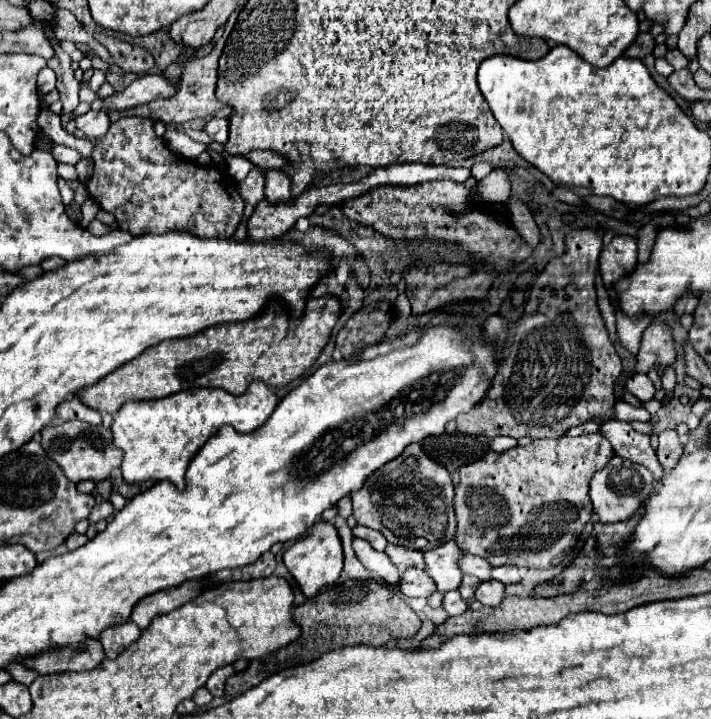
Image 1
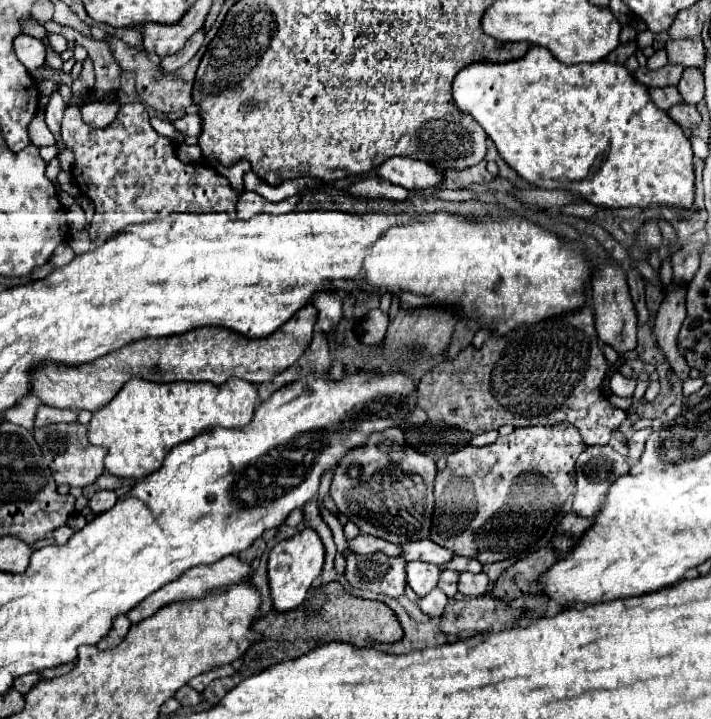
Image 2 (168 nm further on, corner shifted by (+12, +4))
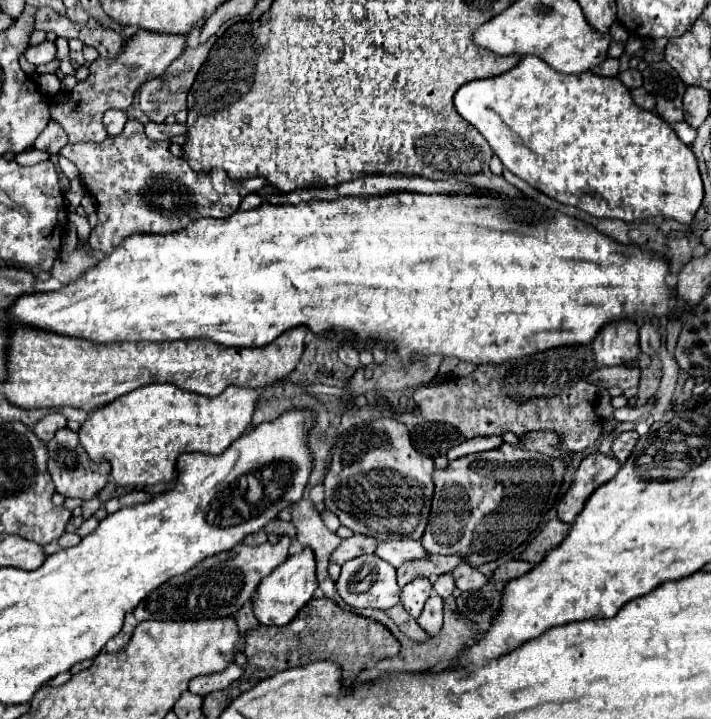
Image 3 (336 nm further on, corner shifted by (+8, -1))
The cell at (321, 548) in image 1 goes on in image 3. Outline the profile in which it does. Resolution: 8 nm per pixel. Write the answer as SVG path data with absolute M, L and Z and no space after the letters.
M304 548L300 554L290 556L284 564L280 564L278 568L274 568L260 582L260 588L258 588L256 598L252 602L254 616L264 626L284 626L312 598L312 594L314 594L316 588L318 588L318 582L316 582L316 562L312 560L312 552L308 552Z

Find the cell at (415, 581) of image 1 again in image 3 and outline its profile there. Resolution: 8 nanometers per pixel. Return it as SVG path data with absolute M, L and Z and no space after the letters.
M364 554L360 558L350 560L342 566L340 578L336 582L336 590L340 598L352 606L352 608L380 608L388 610L400 602L400 586L396 582L396 568L392 568L388 562L380 560L374 554Z

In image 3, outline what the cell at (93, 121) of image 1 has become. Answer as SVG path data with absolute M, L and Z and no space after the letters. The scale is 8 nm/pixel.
M108 110L108 112L104 114L104 128L106 128L106 132L108 132L110 136L116 136L116 134L122 132L126 120L128 120L128 118L126 118L126 112L124 112L124 110Z

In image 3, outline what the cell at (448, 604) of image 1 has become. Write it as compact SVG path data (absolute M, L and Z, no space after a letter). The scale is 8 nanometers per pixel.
M432 594L430 600L424 604L424 610L418 618L420 628L428 634L428 636L436 636L442 628L442 598Z

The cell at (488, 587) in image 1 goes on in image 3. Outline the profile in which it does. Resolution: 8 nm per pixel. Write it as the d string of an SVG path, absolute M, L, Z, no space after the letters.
M458 564L454 570L452 570L452 576L454 576L454 582L456 582L456 586L460 588L460 590L474 590L474 588L482 588L486 582L488 582L488 578L482 574L482 572L478 572L474 566L470 566L470 564Z

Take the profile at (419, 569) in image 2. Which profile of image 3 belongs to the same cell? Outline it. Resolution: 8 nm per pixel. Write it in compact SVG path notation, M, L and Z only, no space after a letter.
M416 578L412 580L410 584L406 584L402 588L402 594L400 594L400 602L404 606L404 610L412 616L412 618L418 618L420 612L422 612L422 606L424 602L432 596L432 582L428 578Z

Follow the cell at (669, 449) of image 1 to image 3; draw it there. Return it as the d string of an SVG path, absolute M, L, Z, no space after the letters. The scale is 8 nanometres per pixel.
M634 430L632 432L622 432L620 436L614 438L614 442L612 442L612 454L614 454L614 458L620 464L624 464L624 460L630 456L636 440L638 440L638 434Z

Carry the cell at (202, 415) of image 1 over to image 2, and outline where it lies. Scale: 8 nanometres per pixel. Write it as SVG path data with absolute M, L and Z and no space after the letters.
M130 379L104 409L92 415L88 439L92 445L108 449L104 465L116 477L142 479L160 469L162 459L178 443L190 441L210 427L244 427L252 421L256 409L256 385L244 379L228 383L150 383Z

